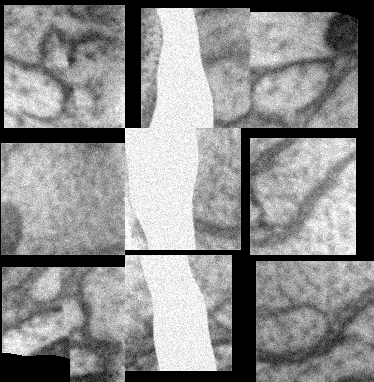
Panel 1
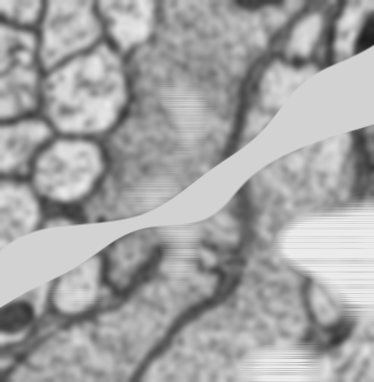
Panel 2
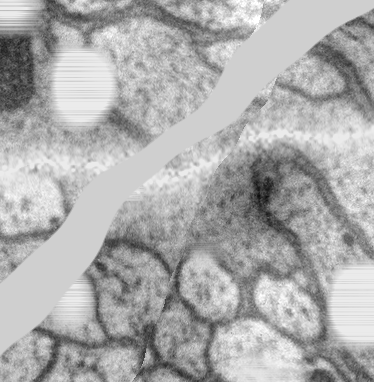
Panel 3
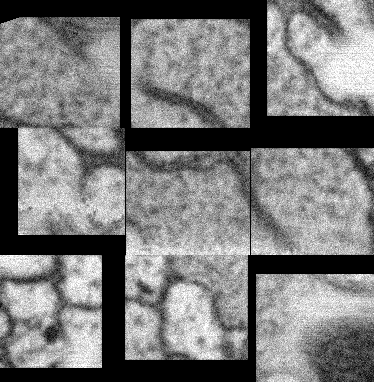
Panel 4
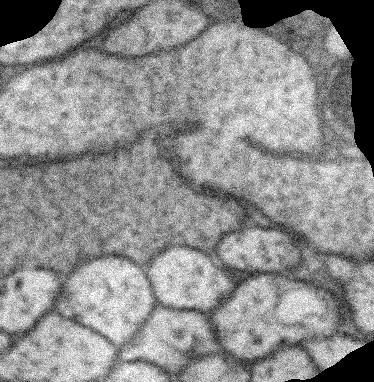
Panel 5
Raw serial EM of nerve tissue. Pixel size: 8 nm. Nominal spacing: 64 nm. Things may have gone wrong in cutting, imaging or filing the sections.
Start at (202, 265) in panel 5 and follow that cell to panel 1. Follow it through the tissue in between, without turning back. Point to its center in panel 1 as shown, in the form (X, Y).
(237, 85)

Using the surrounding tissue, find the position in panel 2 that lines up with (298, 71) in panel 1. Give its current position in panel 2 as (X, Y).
(54, 290)

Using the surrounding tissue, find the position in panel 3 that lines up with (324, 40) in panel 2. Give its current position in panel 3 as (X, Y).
(78, 26)

